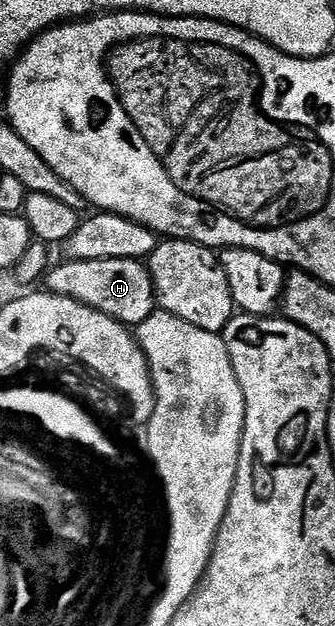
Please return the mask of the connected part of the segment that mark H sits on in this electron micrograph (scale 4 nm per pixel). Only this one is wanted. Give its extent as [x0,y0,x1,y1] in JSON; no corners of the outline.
[47,259,157,329]

